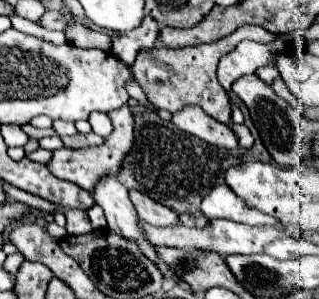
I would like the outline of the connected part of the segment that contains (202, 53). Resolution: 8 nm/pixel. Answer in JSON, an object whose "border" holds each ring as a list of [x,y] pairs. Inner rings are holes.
{"border":[[[245,24],[237,28],[233,34],[225,36],[225,40],[217,40],[217,44],[199,44],[197,48],[183,48],[183,50],[169,50],[169,48],[151,48],[141,50],[133,64],[133,76],[147,94],[149,102],[161,110],[177,112],[187,104],[195,104],[203,108],[205,114],[215,118],[221,124],[231,124],[231,104],[229,94],[217,82],[217,64],[221,56],[229,54],[239,42],[255,40],[255,42],[269,42],[273,40],[273,32],[259,28],[255,24]]]}

